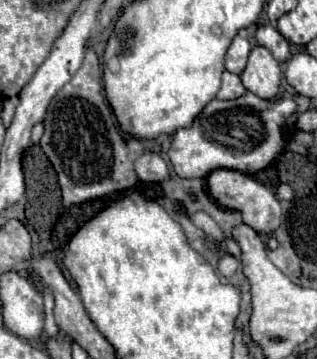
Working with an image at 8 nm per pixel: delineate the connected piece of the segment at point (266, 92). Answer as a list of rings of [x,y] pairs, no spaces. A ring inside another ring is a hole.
[[[254,46],[240,78],[246,90],[270,100],[278,94],[280,88],[280,64],[268,48]]]

